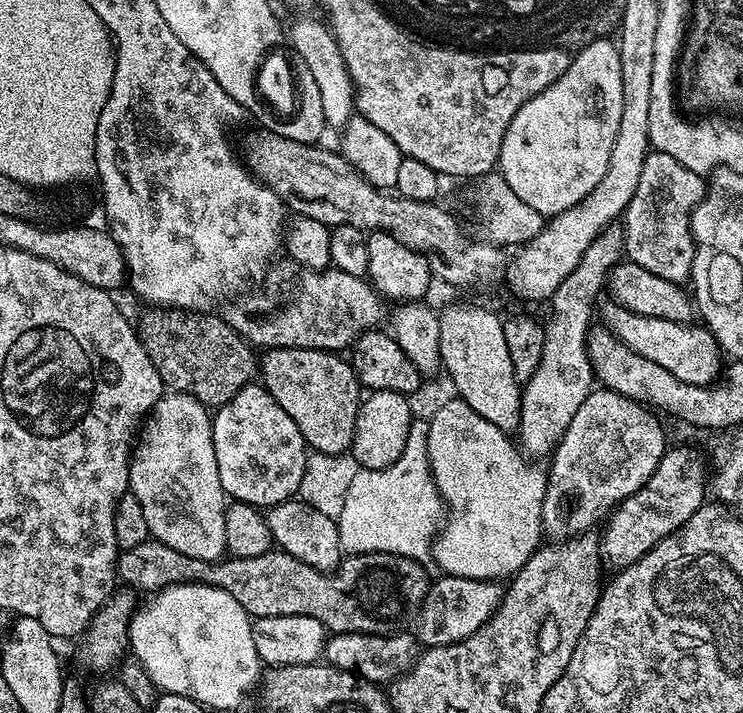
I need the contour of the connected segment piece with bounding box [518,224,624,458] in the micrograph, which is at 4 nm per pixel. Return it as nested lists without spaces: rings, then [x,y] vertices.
[[[616,224],[608,225],[586,248],[578,266],[562,280],[558,290],[554,290],[550,299],[553,316],[544,324],[542,362],[531,378],[523,381],[520,393],[518,444],[529,457],[547,457],[555,451],[566,426],[570,426],[570,418],[578,414],[578,406],[582,406],[582,402],[586,402],[588,395],[594,391],[592,363],[588,357],[588,334],[598,302],[596,295],[603,293],[607,275],[621,261],[623,249],[623,229]]]

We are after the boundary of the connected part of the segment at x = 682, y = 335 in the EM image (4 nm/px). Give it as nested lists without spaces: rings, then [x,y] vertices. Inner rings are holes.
[[[616,301],[601,303],[598,316],[603,327],[611,330],[618,340],[642,358],[655,362],[664,370],[669,370],[682,382],[691,384],[711,384],[721,375],[722,353],[711,332],[699,323],[674,322],[662,317],[642,316],[624,308]]]

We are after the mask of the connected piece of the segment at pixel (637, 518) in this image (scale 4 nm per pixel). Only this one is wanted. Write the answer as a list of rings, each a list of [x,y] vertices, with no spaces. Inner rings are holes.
[[[669,447],[664,457],[658,462],[654,474],[646,478],[642,490],[638,490],[630,498],[626,498],[621,504],[616,505],[614,511],[607,517],[608,529],[604,532],[604,541],[599,541],[598,552],[603,563],[612,567],[612,570],[629,568],[634,562],[642,559],[650,549],[658,546],[662,538],[674,534],[674,530],[681,528],[696,511],[706,503],[706,480],[704,484],[704,460],[692,448]]]

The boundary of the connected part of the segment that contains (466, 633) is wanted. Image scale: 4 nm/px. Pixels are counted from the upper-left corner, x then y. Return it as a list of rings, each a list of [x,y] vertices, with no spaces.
[[[447,574],[439,578],[441,580],[431,581],[428,597],[424,599],[418,617],[419,643],[434,648],[470,638],[474,630],[481,628],[496,613],[506,591],[505,585],[495,580],[471,580]]]

